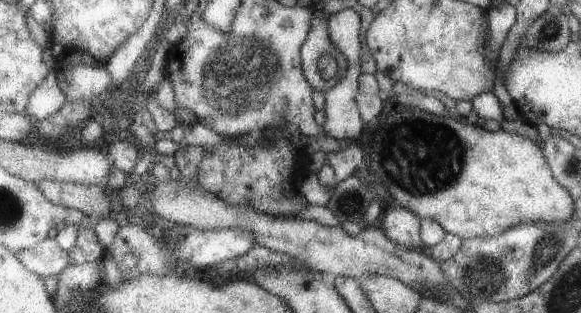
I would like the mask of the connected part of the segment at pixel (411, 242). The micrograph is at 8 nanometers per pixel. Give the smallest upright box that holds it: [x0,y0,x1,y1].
[381,207,421,249]

